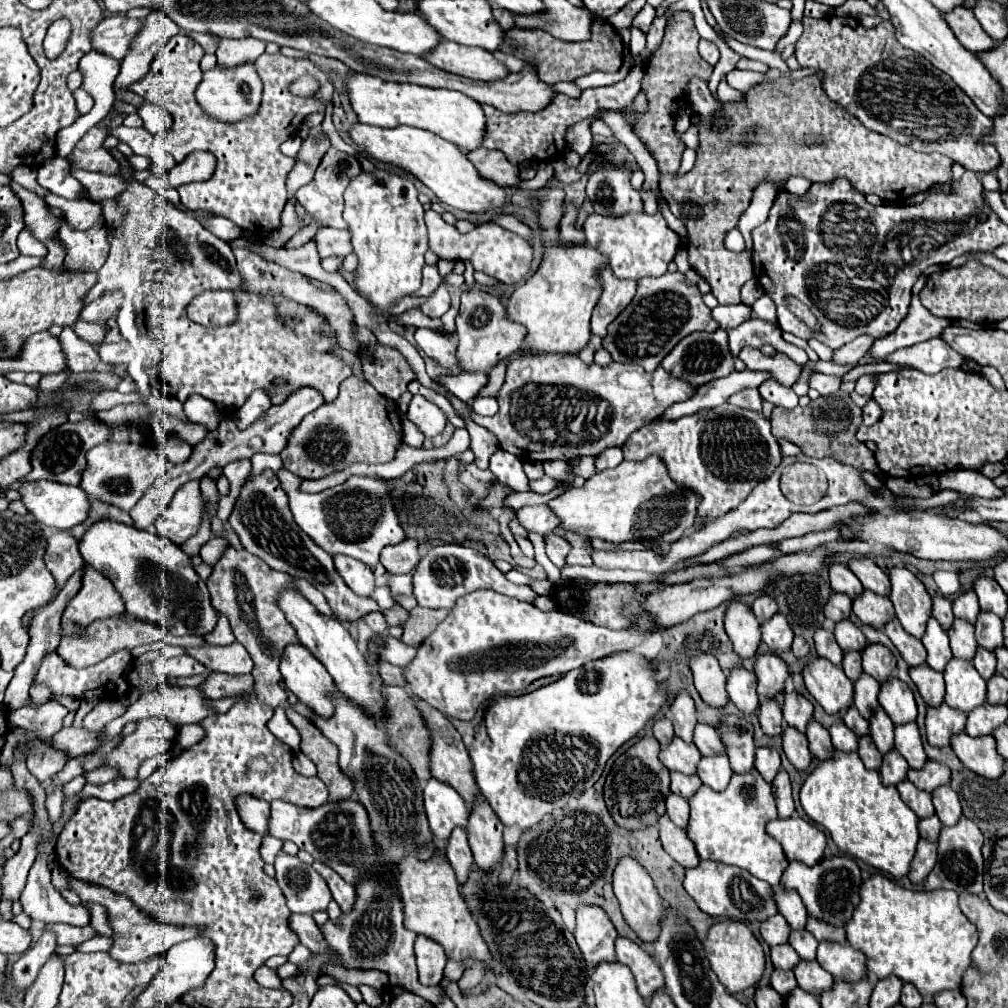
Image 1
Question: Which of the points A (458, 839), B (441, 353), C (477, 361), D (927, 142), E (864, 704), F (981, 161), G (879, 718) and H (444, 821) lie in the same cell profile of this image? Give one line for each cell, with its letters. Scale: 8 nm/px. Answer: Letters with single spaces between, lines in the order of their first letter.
A
B
C
D F
E
G
H

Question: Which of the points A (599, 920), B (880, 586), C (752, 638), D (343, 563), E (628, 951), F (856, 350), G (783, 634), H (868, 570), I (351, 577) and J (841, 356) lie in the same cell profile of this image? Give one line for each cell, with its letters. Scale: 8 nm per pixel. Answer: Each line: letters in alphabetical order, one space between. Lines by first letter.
A
B H
C
D I
E
F J
G

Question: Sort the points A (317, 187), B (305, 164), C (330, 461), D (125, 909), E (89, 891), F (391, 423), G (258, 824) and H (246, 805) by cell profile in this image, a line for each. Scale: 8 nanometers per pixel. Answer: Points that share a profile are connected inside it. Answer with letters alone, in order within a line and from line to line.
A
B
C F
D E
G H

